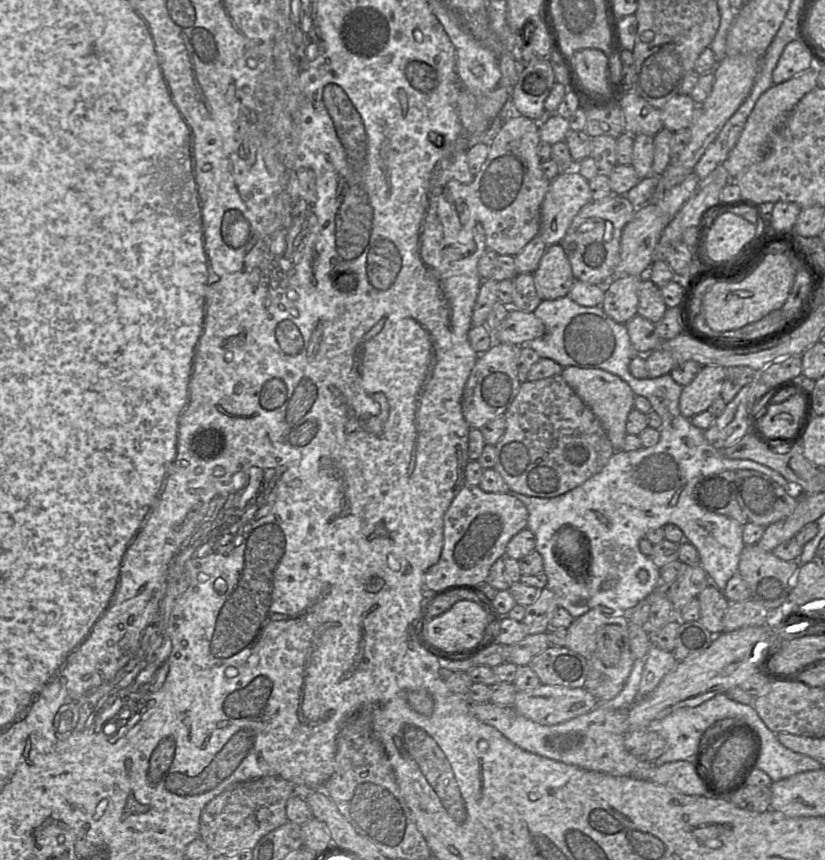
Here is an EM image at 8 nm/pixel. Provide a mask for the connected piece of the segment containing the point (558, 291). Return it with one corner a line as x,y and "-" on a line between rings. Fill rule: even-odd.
561,244
547,246
532,274
541,300
556,300
567,296
575,282
571,264

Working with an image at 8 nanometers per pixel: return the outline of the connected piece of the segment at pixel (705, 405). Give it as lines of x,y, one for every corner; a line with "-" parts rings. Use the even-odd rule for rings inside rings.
703,366
697,376
684,386
679,399
681,414
691,419
709,409
713,401
721,396
725,368

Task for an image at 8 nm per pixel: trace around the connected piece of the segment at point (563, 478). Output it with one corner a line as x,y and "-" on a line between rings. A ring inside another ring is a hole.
561,375
522,382
504,417
506,429
495,445
496,464
493,469
501,475
511,491
523,495
553,498
565,494
600,472
615,453
598,418

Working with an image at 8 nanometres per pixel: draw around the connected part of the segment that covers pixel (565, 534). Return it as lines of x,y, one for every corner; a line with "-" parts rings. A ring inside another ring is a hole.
570,526
565,527
559,534
557,540
557,553
556,561
560,567
562,567
569,575
583,575
585,572
589,576
589,537
583,534
579,529
-
574,566
581,566
583,569
581,571
575,571

